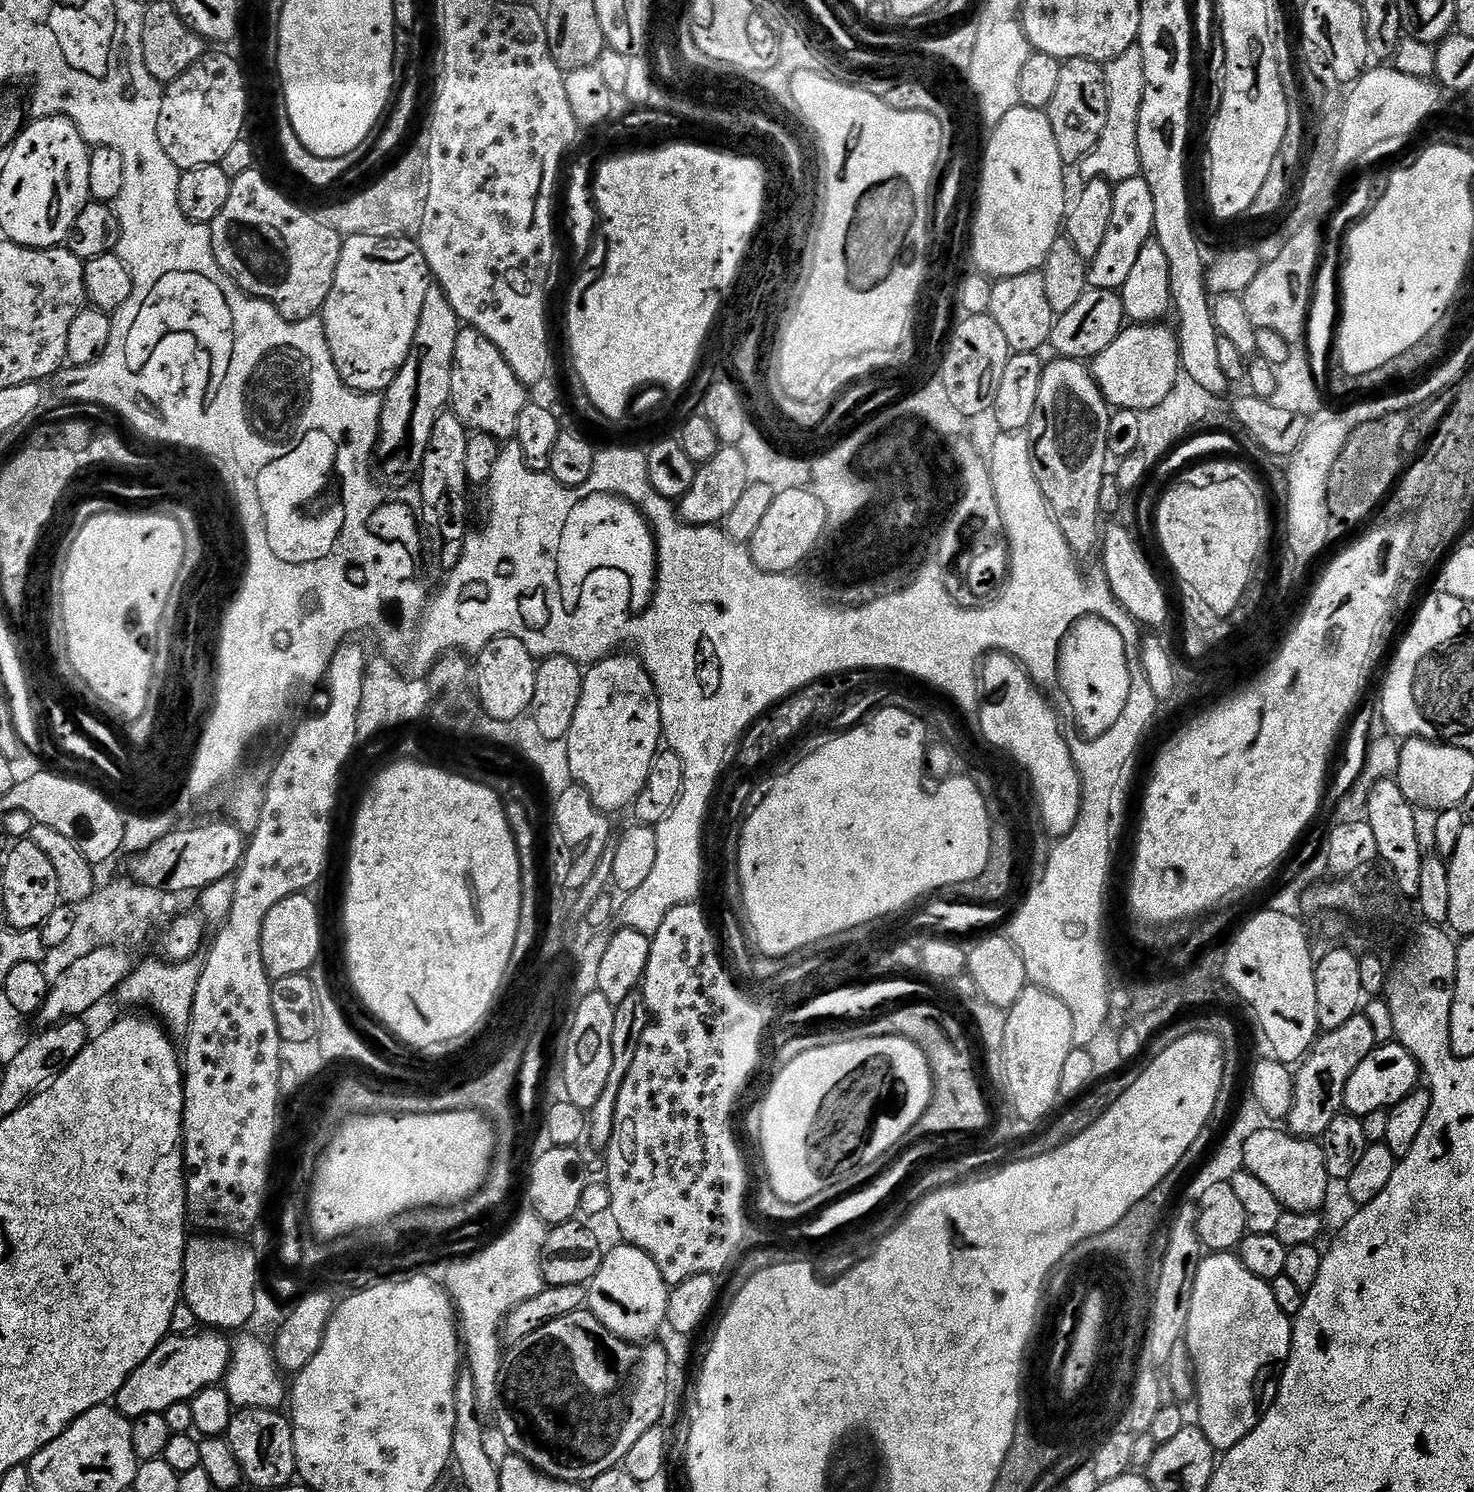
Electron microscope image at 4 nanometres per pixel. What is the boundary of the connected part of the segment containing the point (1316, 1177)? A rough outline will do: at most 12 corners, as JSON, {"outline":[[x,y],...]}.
{"outline":[[1263,1126],[1243,1167],[1287,1211],[1315,1213],[1330,1177],[1315,1139]]}

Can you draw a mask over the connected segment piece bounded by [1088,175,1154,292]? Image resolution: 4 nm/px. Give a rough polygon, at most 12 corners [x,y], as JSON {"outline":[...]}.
{"outline":[[1143,175],[1113,187],[1114,211],[1088,287],[1115,292],[1153,239]]}

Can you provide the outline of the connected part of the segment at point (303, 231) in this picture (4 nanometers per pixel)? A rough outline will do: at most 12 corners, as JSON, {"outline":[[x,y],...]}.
{"outline":[[254,166],[211,222],[216,264],[287,320],[323,309],[342,237]]}

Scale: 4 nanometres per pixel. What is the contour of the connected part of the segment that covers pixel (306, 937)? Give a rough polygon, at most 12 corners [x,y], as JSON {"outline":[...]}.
{"outline":[[308,894],[282,898],[262,926],[273,980],[320,956],[320,908]]}

